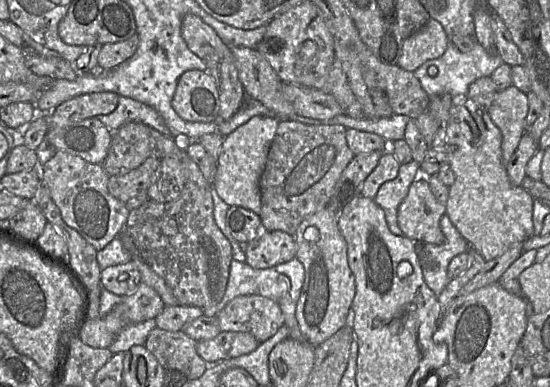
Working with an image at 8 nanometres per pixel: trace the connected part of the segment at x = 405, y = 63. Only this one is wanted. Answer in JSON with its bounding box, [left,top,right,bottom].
[397,18,449,72]

